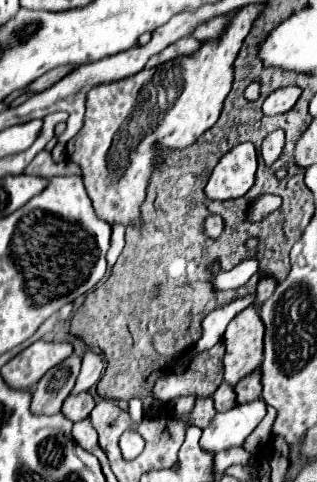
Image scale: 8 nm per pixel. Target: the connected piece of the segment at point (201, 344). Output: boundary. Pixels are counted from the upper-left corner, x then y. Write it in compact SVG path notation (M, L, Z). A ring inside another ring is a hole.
M248 295L248 297L240 297L224 307L218 307L214 311L210 311L204 321L202 321L202 337L196 343L196 351L204 351L214 347L216 343L222 341L226 325L244 309L248 309L250 305L256 303L256 295Z

